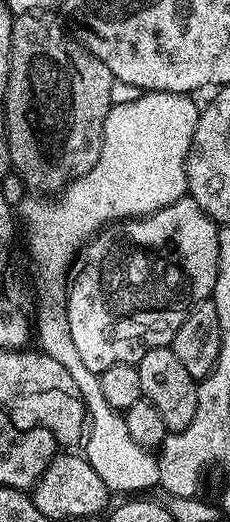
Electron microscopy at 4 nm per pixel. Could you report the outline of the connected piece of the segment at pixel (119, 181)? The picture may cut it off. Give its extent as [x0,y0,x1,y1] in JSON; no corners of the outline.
[19,91,199,493]

